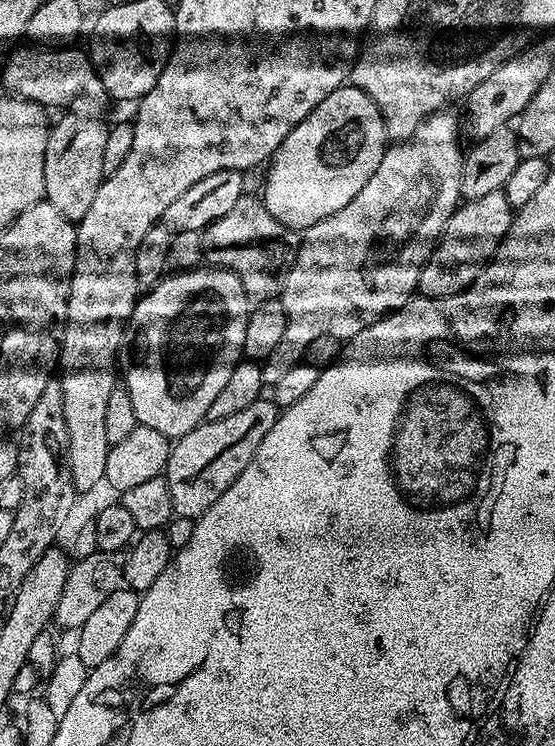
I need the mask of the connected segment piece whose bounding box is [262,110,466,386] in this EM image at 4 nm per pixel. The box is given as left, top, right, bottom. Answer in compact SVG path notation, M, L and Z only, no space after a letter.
M452 110L431 112L409 140L402 140L385 147L378 170L370 174L366 186L338 214L322 218L303 233L296 261L286 274L284 291L278 299L286 310L286 331L282 342L262 361L262 378L265 385L278 382L294 365L305 359L310 342L314 338L333 336L347 342L357 336L366 326L376 320L396 312L407 300L413 299L418 292L418 278L422 266L430 258L440 239L440 231L461 203L462 166L466 155L460 149L462 124Z

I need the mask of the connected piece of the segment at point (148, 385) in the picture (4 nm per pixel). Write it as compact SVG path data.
M201 266L187 270L176 270L171 274L165 275L164 279L159 280L154 287L147 289L137 299L132 319L130 321L131 331L136 331L136 353L132 356L132 365L128 368L128 373L123 373L122 386L130 394L130 402L134 406L137 424L144 424L150 430L158 430L158 434L169 438L179 438L186 435L190 430L194 430L199 424L203 424L214 398L218 398L222 386L226 386L226 381L230 374L234 374L234 366L239 364L242 359L244 347L242 338L246 338L246 322L250 311L250 297L242 286L242 282L233 272L227 272L224 268L213 268L211 266Z

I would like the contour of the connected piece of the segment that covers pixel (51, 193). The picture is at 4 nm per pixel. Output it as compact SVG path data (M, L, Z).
M68 110L63 113L60 121L53 123L48 130L46 142L46 158L44 159L44 194L57 208L59 213L73 222L79 222L94 203L94 194L98 194L98 186L103 182L106 173L102 170L102 150L106 146L107 123L103 124L96 116L83 116L80 112Z

